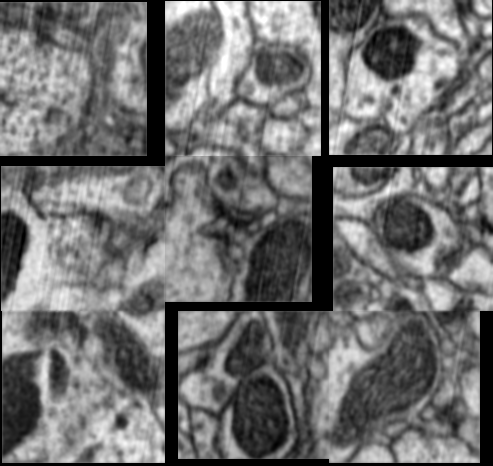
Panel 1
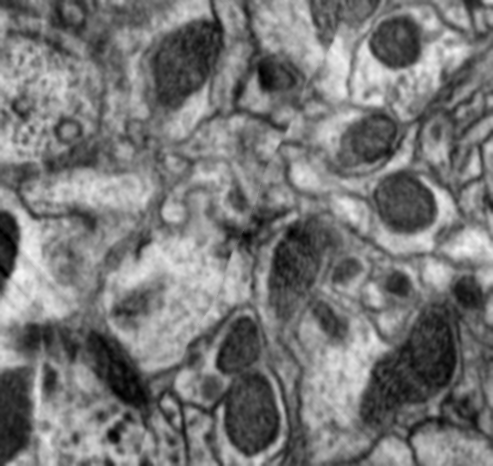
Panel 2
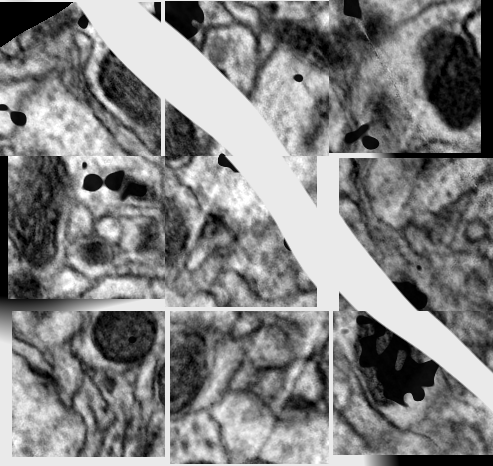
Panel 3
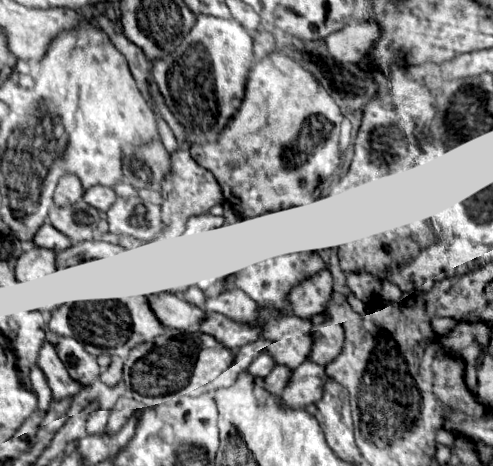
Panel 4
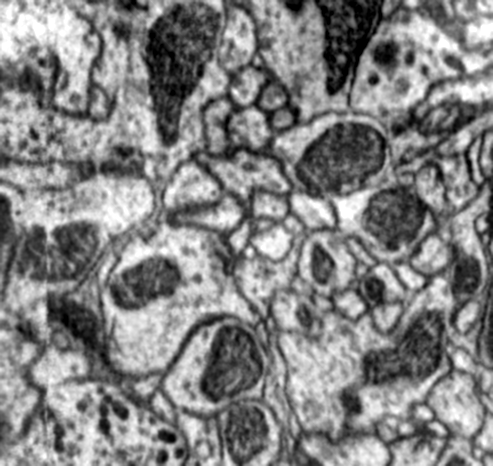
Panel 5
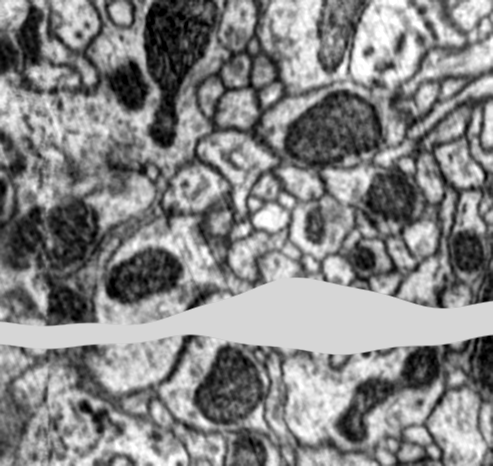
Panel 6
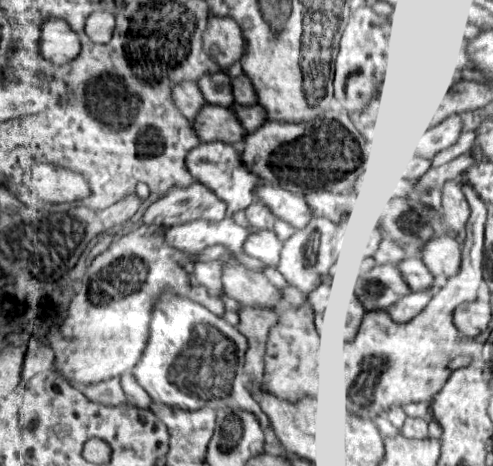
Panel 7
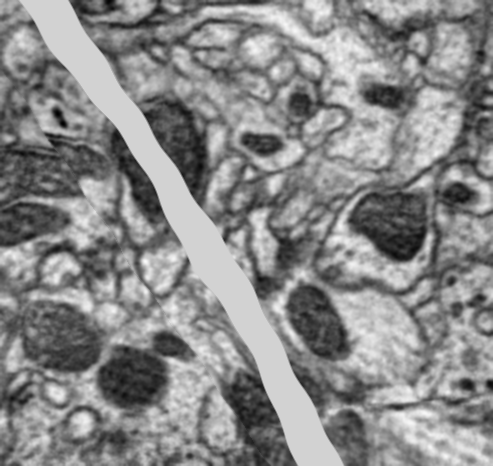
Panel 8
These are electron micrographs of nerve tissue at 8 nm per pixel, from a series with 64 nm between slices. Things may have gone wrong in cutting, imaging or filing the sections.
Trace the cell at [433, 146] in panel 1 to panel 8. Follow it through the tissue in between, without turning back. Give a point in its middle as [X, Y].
[224, 33]

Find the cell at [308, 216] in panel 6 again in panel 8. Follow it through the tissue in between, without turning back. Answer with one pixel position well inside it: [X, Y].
[272, 150]

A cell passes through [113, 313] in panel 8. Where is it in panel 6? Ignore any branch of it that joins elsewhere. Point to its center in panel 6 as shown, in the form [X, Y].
[209, 90]

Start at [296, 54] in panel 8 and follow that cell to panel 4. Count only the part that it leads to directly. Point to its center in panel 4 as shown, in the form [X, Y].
[69, 190]

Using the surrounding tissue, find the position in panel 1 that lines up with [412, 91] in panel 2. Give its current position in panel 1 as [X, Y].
[405, 101]

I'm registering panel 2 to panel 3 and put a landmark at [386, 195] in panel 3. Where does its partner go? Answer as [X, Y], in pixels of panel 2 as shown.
[126, 207]

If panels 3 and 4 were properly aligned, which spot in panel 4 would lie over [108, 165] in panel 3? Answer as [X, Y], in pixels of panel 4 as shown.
[108, 130]

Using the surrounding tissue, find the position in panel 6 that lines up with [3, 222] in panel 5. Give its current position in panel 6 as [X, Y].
[2, 206]

